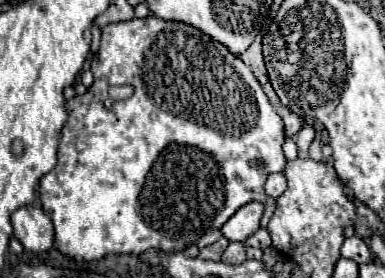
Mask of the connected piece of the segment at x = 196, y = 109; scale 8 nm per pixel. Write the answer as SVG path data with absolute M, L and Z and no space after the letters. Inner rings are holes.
M156 16L146 18L132 18L118 24L108 24L102 28L102 42L100 50L92 58L92 72L94 72L94 84L88 88L84 96L74 96L64 104L64 110L68 114L68 120L62 128L60 136L60 148L58 148L58 164L54 170L50 170L38 186L38 196L42 202L42 210L50 216L54 224L54 246L60 254L82 260L82 262L94 262L108 254L142 254L150 248L164 252L164 254L176 254L184 252L188 246L192 246L196 240L200 240L204 234L222 228L226 220L244 204L258 200L266 202L264 182L270 172L282 172L286 166L286 156L282 152L282 144L286 140L284 136L284 124L280 114L272 108L270 100L266 98L260 82L254 78L252 70L234 56L224 44L216 42L208 34L200 32L194 26L182 24L182 22L170 22ZM108 86L132 86L134 94L126 100L114 102L110 110L104 108L104 100L108 96Z

